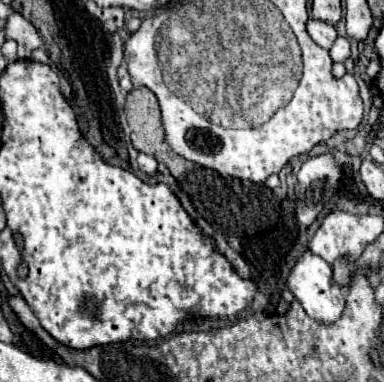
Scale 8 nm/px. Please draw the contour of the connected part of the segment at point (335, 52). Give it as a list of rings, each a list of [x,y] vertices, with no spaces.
[[[337,37],[333,47],[329,49],[329,53],[331,53],[333,61],[345,61],[349,57],[349,41],[347,41],[347,37]]]

